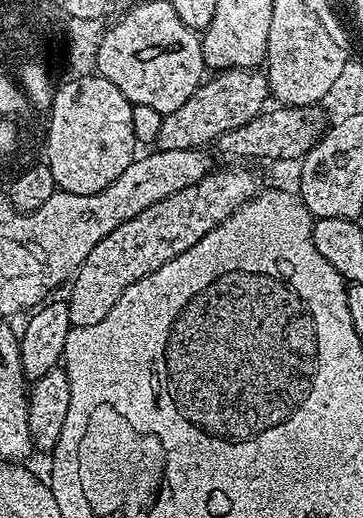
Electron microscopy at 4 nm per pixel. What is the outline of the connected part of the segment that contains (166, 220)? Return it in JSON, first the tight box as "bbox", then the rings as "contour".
{"bbox":[66,169,258,326],"contour":[[[213,169],[198,184],[190,184],[190,188],[182,188],[182,192],[174,192],[174,196],[166,196],[166,200],[158,200],[158,204],[150,204],[138,216],[128,218],[110,236],[106,236],[98,244],[94,244],[94,252],[86,256],[86,260],[76,269],[71,279],[72,291],[66,295],[70,308],[70,320],[73,326],[89,326],[98,324],[110,308],[122,296],[122,292],[130,284],[142,280],[142,276],[150,276],[162,268],[174,256],[186,252],[206,232],[210,232],[222,220],[226,220],[238,207],[255,198],[258,193],[256,178],[248,170]]]}

